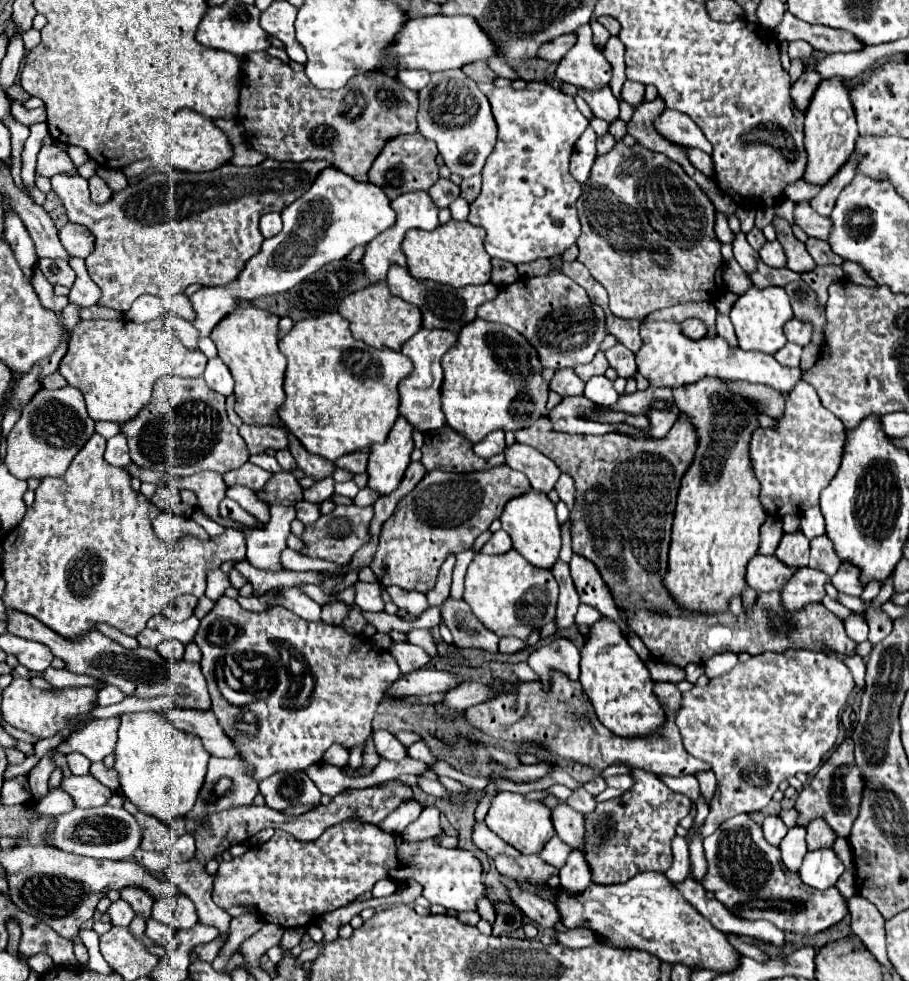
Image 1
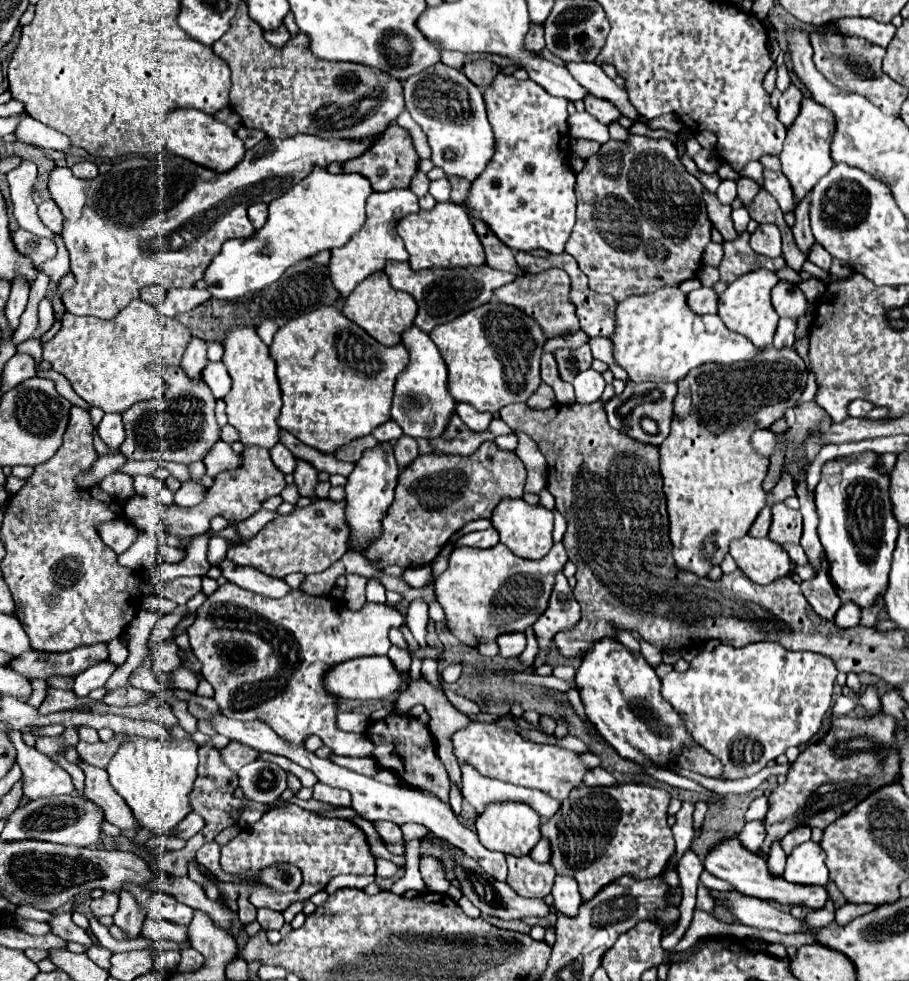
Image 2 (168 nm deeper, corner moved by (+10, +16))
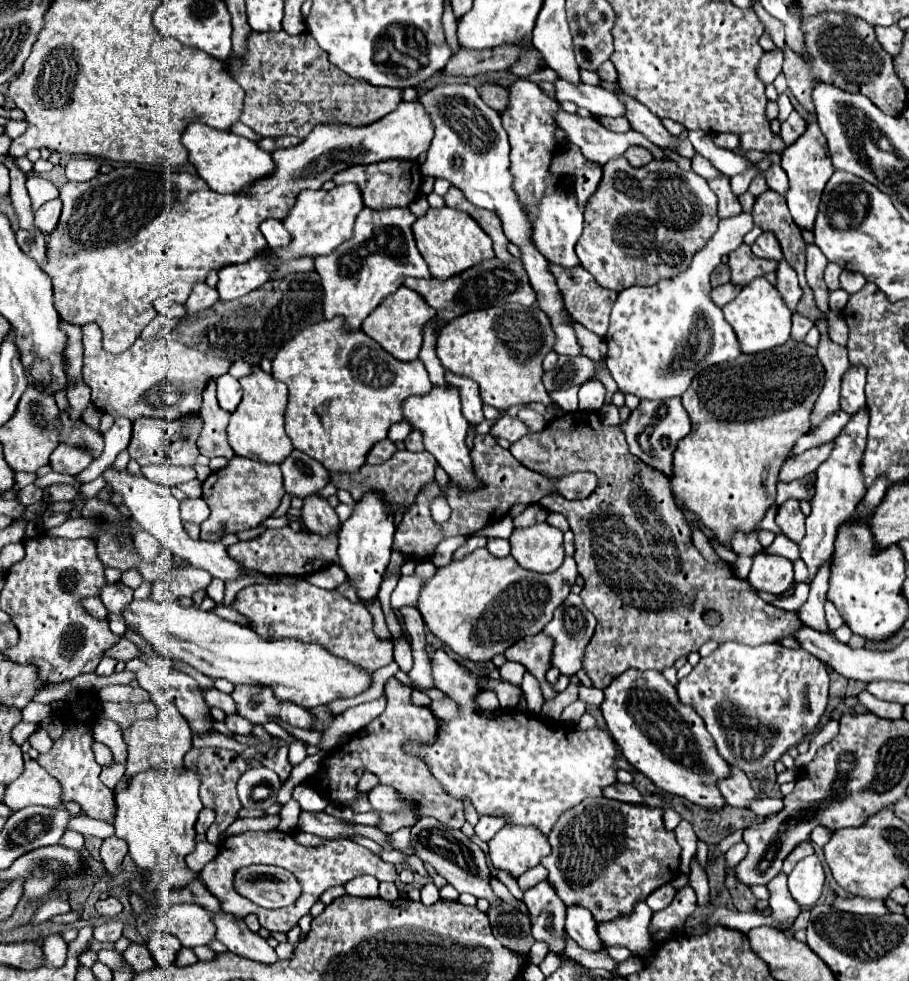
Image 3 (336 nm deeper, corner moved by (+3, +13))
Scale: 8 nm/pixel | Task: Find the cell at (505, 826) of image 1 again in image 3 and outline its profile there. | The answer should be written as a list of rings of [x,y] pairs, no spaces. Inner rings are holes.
[[[520,825],[502,827],[488,847],[492,867],[508,871],[514,877],[540,865],[540,861],[550,855],[548,839],[534,827]]]

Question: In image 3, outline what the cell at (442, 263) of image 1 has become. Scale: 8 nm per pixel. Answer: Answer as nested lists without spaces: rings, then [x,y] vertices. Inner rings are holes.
[[[440,207],[440,209],[430,209],[426,217],[420,217],[414,223],[414,237],[418,251],[426,259],[432,277],[436,279],[448,279],[456,273],[462,273],[474,265],[478,265],[482,259],[494,257],[492,249],[492,239],[484,233],[484,229],[464,211],[450,209],[450,207]]]

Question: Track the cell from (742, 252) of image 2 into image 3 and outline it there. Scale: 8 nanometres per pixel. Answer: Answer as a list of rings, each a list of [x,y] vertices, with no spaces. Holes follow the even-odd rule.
[[[742,243],[728,257],[730,257],[728,265],[732,271],[732,283],[734,285],[748,285],[754,277],[762,277],[766,273],[776,271],[776,261],[760,259],[756,255],[752,255],[752,251],[746,243]]]

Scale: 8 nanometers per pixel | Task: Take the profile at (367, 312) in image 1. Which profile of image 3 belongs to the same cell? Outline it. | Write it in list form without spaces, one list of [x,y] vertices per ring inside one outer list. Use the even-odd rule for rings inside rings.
[[[400,287],[396,293],[386,297],[380,303],[380,307],[376,307],[376,311],[372,311],[372,315],[368,319],[364,319],[362,331],[368,337],[372,337],[376,343],[380,343],[392,357],[396,357],[400,361],[414,361],[422,347],[424,325],[432,317],[436,317],[436,311],[416,291],[412,291],[408,287]]]

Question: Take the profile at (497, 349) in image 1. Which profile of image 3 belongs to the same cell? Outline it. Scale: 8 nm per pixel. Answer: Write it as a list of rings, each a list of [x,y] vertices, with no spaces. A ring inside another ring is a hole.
[[[508,303],[504,307],[468,311],[448,321],[438,335],[436,355],[446,369],[476,381],[486,405],[502,409],[538,401],[546,407],[556,407],[556,401],[550,399],[542,385],[542,359],[552,347],[554,331],[544,311],[536,305],[522,307],[520,303]]]

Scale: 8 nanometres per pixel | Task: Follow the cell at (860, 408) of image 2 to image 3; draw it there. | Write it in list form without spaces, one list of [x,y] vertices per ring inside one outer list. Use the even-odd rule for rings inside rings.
[[[848,367],[842,377],[842,393],[840,393],[840,409],[846,413],[856,413],[866,405],[864,399],[866,375],[864,367]]]

